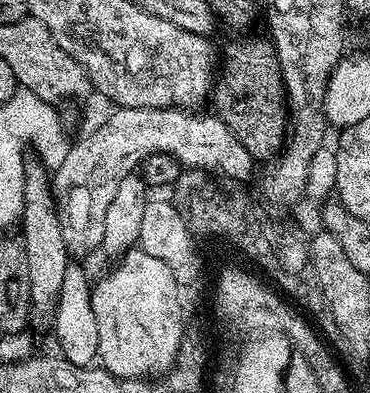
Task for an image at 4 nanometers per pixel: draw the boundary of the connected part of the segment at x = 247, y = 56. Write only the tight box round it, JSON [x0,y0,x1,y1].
[213,35,289,158]

